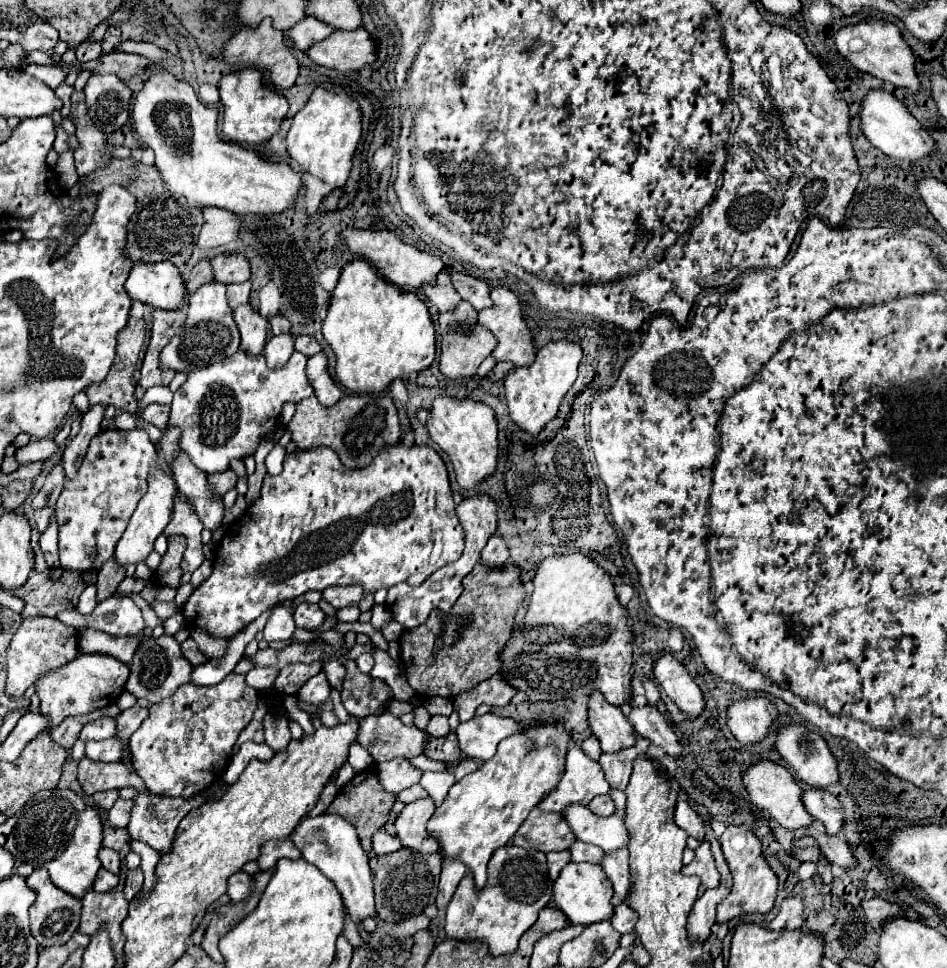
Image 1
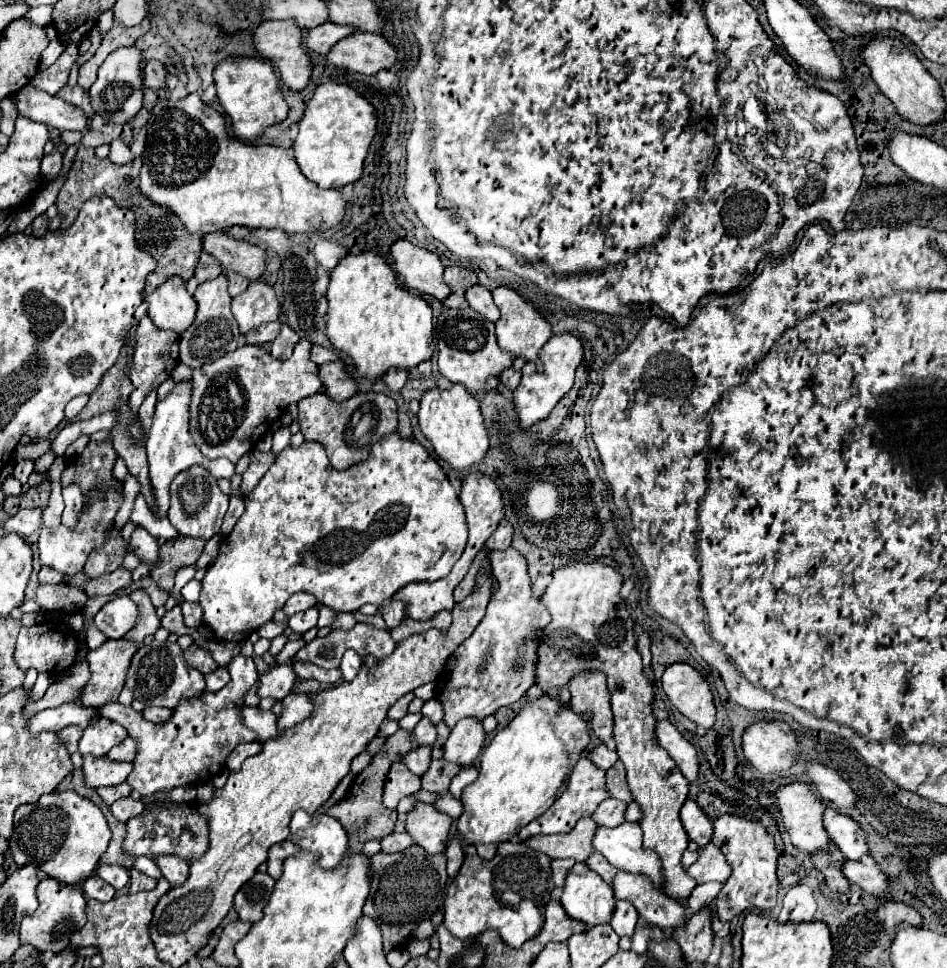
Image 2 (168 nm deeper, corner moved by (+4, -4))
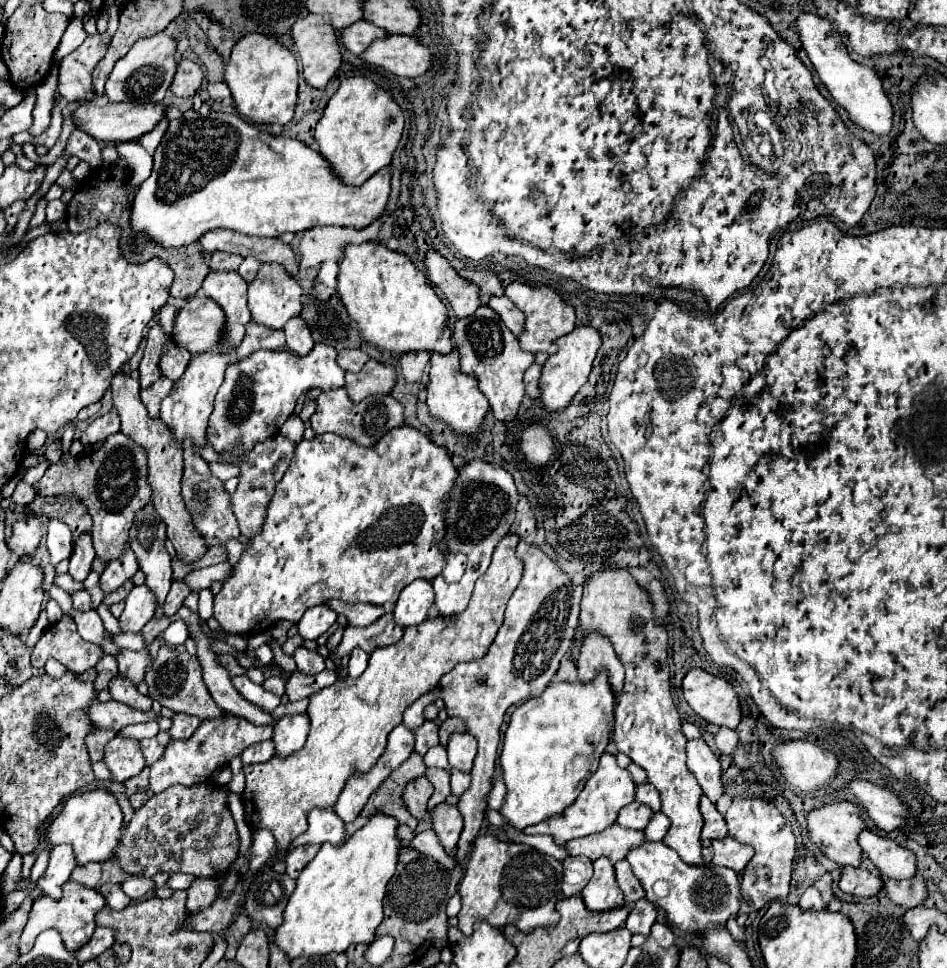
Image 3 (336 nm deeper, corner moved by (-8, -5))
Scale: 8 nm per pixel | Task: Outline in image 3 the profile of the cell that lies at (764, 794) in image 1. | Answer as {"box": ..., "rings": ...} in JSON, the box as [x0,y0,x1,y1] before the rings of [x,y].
{"box":[806,801,866,865],"rings":[[[834,801],[816,809],[806,811],[806,821],[808,821],[808,835],[812,843],[832,861],[838,865],[860,865],[862,859],[862,849],[856,843],[858,831],[866,827],[860,809],[852,801]]]}

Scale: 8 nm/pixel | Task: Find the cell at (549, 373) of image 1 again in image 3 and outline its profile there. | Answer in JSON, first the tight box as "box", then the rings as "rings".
{"box":[540,327,602,413],"rings":[[[576,327],[572,333],[556,339],[558,351],[546,359],[542,367],[542,377],[540,377],[540,393],[542,393],[540,399],[548,413],[564,409],[572,401],[572,397],[578,393],[578,389],[588,381],[592,361],[596,357],[600,343],[602,343],[600,333],[592,327]]]}

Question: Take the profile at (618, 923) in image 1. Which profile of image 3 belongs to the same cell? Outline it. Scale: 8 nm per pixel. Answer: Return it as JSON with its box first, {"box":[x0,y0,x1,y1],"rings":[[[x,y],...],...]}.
{"box":[624,899,656,937],"rings":[[[640,899],[632,905],[632,911],[624,925],[630,933],[640,933],[640,935],[648,937],[654,921],[656,921],[656,905],[650,903],[648,899]]]}

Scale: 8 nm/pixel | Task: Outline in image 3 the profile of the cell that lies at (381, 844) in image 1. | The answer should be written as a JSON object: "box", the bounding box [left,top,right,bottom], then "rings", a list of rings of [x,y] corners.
{"box":[410,829,458,869],"rings":[[[430,829],[430,831],[422,831],[422,833],[416,833],[416,835],[412,837],[410,845],[412,845],[416,851],[424,853],[424,855],[432,855],[438,863],[442,863],[442,865],[448,867],[448,869],[452,869],[452,865],[458,863],[454,857],[450,857],[450,855],[444,853],[444,849],[442,849],[442,845],[438,843],[438,837],[436,837],[436,833],[434,833],[432,829]]]}

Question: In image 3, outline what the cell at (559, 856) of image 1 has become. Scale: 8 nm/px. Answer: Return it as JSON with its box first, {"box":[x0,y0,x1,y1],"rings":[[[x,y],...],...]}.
{"box":[562,857,592,897],"rings":[[[566,857],[562,865],[564,865],[562,893],[566,897],[580,893],[580,889],[592,877],[592,861],[588,861],[588,857]]]}

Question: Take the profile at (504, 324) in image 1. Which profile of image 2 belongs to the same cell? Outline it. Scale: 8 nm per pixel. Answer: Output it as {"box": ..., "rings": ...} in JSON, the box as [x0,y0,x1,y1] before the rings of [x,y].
{"box":[494,286,552,362],"rings":[[[500,286],[494,292],[494,302],[500,308],[502,316],[496,322],[496,338],[498,338],[498,346],[506,352],[512,352],[520,358],[526,358],[528,362],[538,362],[538,352],[540,348],[548,342],[548,338],[552,336],[552,328],[548,324],[548,320],[532,306],[528,304],[522,296],[518,296],[512,288],[508,286]]]}

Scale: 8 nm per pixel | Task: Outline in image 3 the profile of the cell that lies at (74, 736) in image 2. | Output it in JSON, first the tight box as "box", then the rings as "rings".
{"box":[86,729,116,761],"rings":[[[94,729],[86,735],[86,747],[90,753],[92,761],[100,761],[102,759],[102,751],[104,745],[114,737],[116,733],[112,733],[112,729]]]}

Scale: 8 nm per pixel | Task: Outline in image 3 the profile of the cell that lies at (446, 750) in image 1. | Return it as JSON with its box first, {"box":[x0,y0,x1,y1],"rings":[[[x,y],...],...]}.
{"box":[440,719,466,747],"rings":[[[446,719],[446,721],[440,725],[440,745],[446,747],[450,735],[452,735],[452,733],[460,733],[460,731],[466,731],[466,725],[464,725],[460,719]]]}

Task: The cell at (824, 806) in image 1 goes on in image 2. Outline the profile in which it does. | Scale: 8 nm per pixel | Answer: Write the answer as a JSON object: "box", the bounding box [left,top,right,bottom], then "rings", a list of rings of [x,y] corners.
{"box":[824,808,870,860],"rings":[[[826,808],[824,812],[824,826],[832,836],[832,842],[848,856],[850,860],[860,860],[862,856],[870,854],[866,844],[866,834],[860,826],[846,814],[838,814],[834,808]]]}

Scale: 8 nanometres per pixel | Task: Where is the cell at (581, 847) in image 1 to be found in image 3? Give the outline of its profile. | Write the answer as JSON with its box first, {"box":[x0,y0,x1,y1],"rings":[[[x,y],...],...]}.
{"box":[614,861,646,905],"rings":[[[626,861],[614,863],[614,869],[616,869],[618,885],[620,885],[620,889],[622,889],[624,899],[626,899],[628,905],[636,903],[638,899],[642,899],[646,895],[644,889],[642,889],[642,883],[634,877],[634,873],[632,873],[632,869],[630,869],[630,865]]]}

